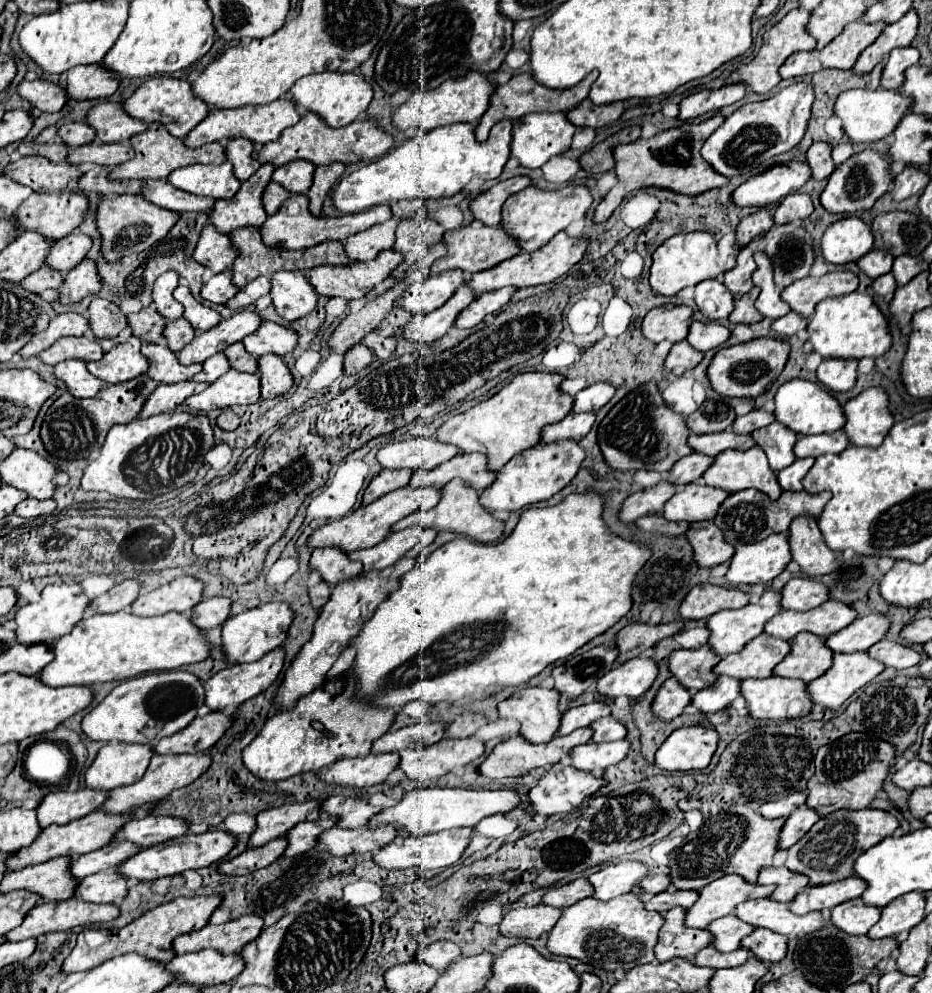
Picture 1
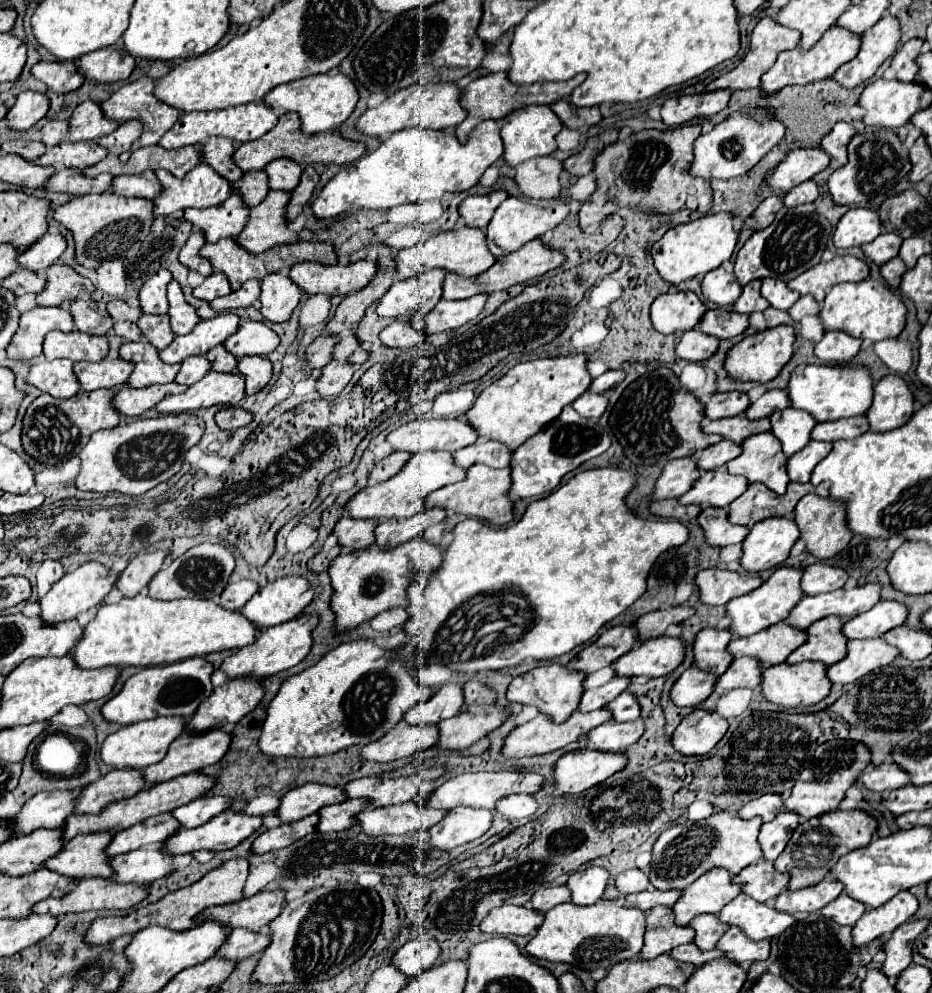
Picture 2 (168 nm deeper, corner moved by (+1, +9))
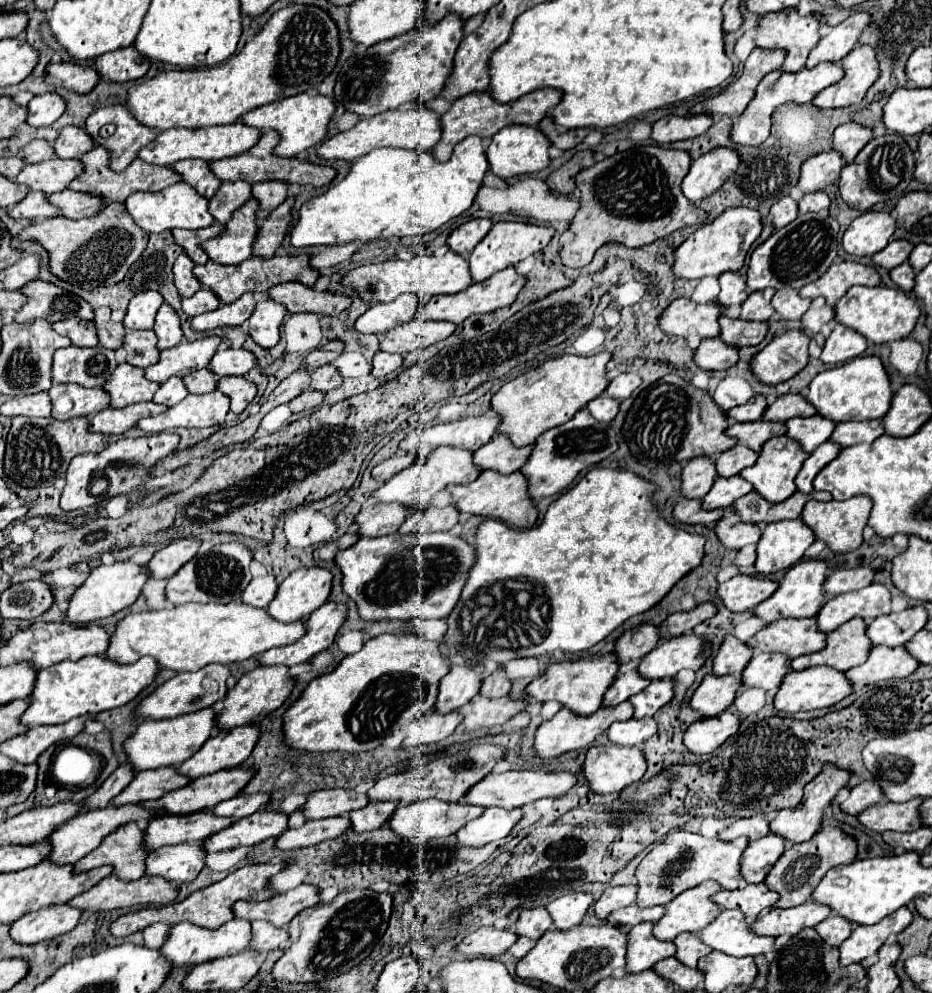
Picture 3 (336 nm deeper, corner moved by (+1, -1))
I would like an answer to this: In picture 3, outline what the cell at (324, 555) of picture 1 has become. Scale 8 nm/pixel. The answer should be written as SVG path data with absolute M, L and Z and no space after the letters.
M370 503L356 515L362 537L382 537L396 533L406 521L410 507L400 503Z

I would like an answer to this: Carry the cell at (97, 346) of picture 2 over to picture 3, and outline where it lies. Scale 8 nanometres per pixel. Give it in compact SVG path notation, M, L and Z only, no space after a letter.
M66 347L54 353L52 381L54 383L76 383L82 387L102 387L118 367L114 351L92 347Z

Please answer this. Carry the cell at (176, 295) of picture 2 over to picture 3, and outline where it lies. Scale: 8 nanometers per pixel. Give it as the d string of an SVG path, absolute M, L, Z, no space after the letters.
M162 305L158 309L158 315L156 315L156 321L154 321L154 333L158 335L158 343L156 347L162 351L162 349L170 349L174 347L176 343L182 341L182 329L180 329L180 319L178 315L174 313L174 309L170 305Z

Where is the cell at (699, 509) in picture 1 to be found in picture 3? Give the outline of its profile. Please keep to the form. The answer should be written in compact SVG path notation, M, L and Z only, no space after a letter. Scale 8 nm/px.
M740 475L734 477L718 477L714 487L704 495L704 507L706 509L726 509L732 505L738 497L750 493L754 487Z

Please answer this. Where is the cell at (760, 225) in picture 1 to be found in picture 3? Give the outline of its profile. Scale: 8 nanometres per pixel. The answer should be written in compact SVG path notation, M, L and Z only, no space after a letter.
M782 197L770 207L770 219L776 229L788 225L798 217L798 203L792 197Z

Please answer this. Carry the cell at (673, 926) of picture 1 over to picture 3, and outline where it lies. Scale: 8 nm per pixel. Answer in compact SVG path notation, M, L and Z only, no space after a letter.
M640 923L634 925L628 931L628 945L626 945L626 971L638 973L644 969L650 969L654 963L672 957L674 955L674 943L670 941L658 941L652 935L652 923Z

